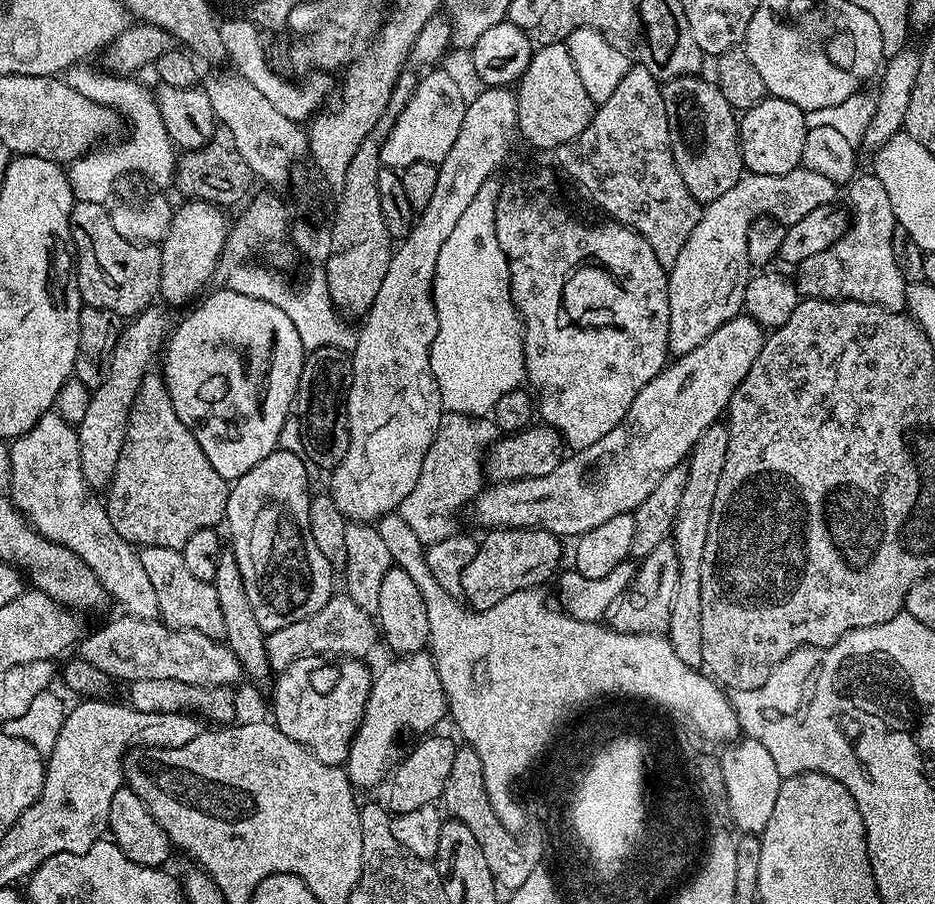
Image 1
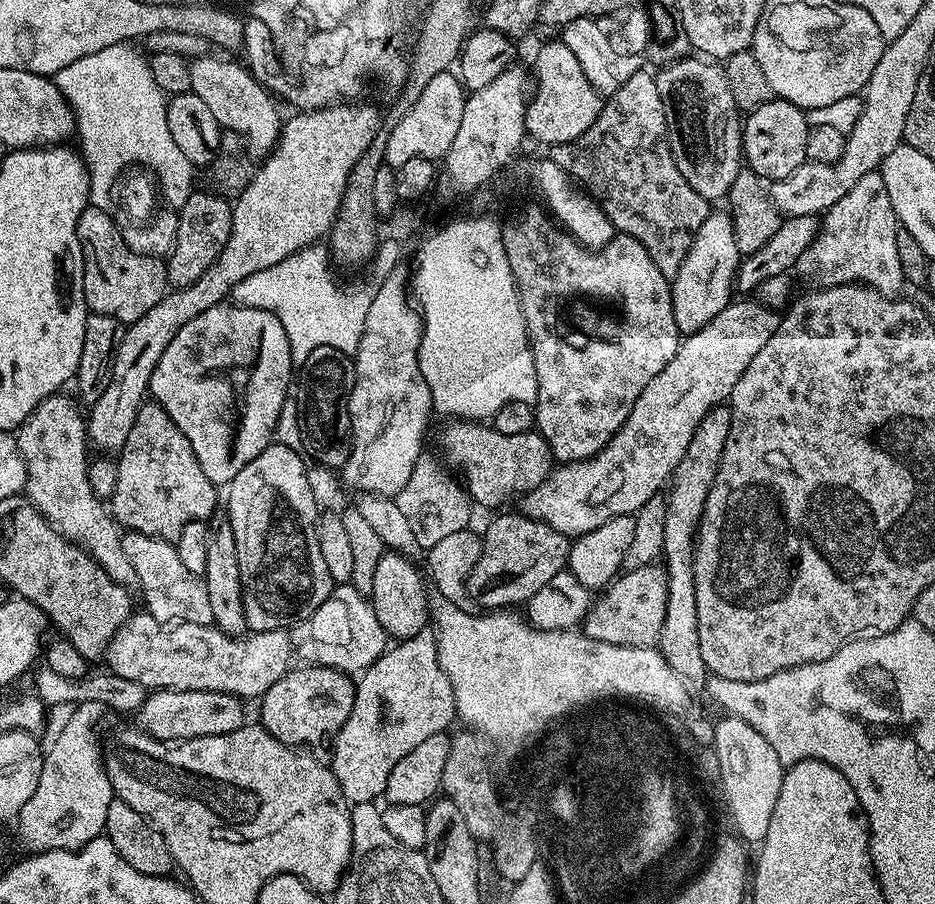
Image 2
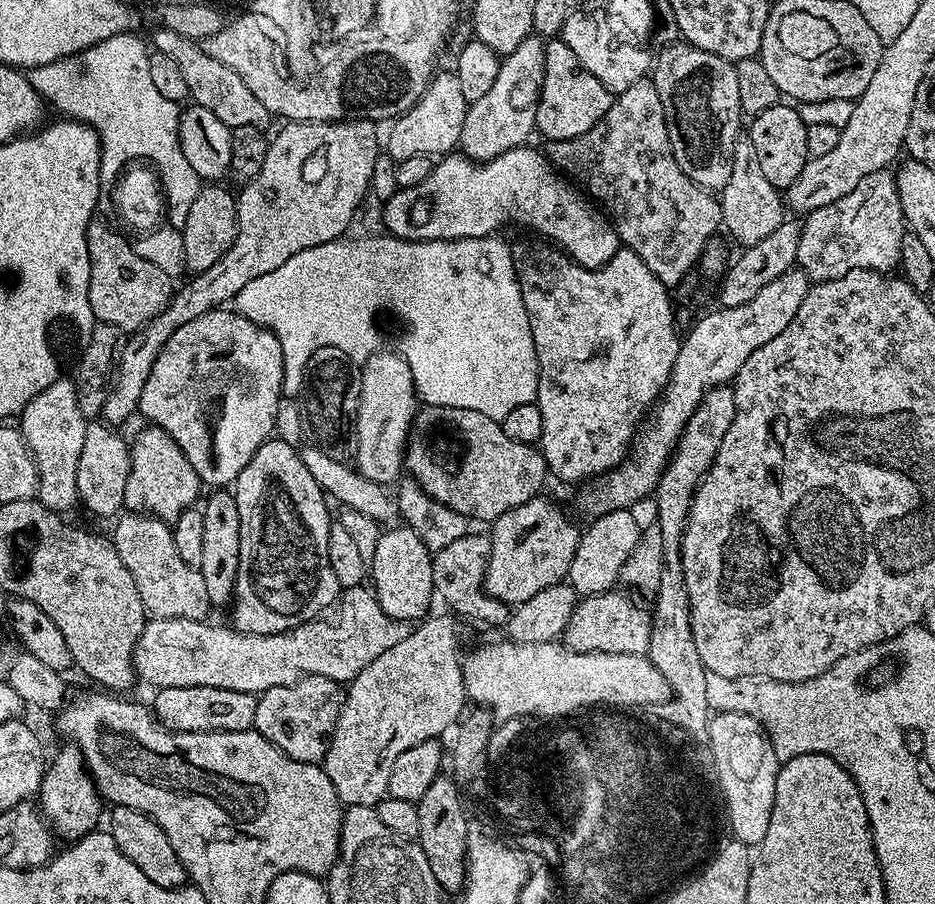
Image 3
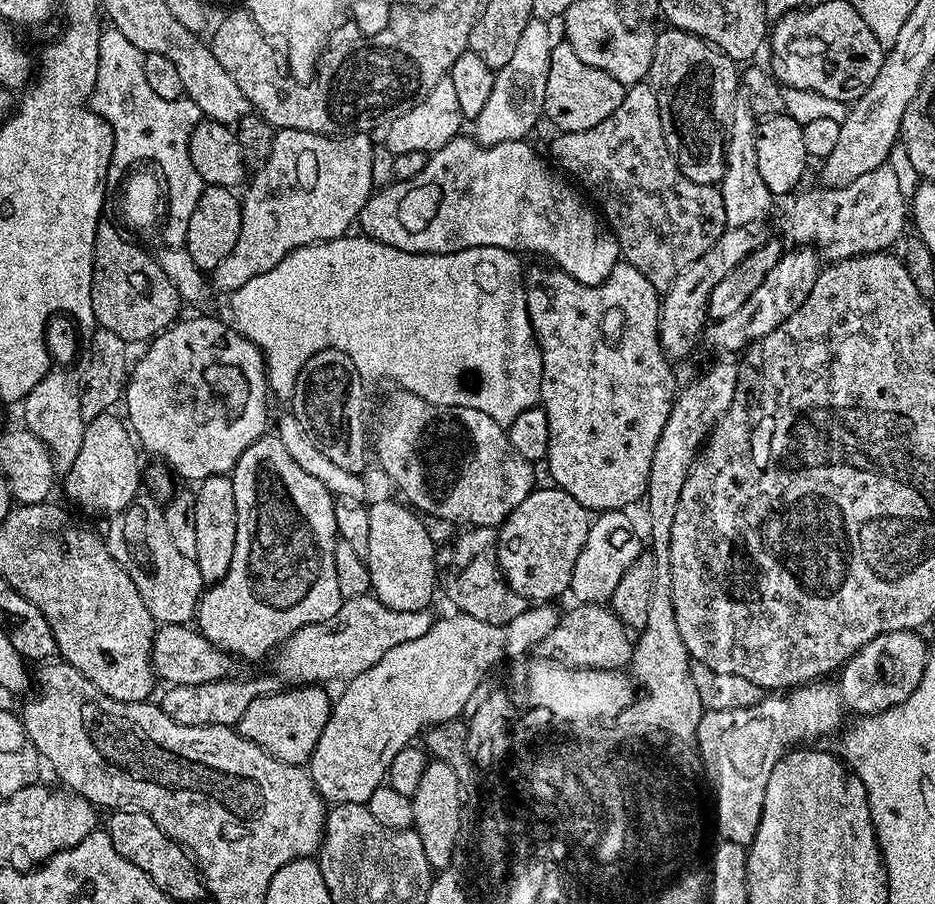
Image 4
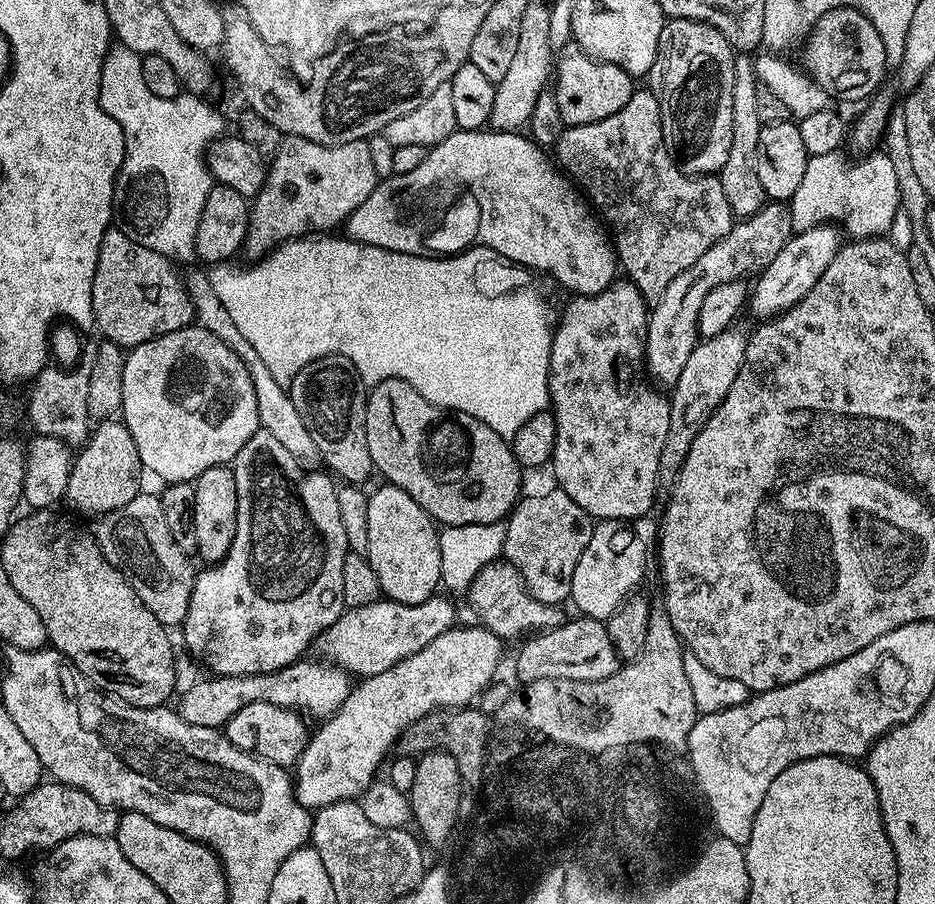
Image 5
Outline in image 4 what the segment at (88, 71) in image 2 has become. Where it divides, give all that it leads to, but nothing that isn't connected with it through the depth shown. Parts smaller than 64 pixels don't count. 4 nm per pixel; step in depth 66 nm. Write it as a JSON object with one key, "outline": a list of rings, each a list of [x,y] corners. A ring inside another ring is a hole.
{"outline":[[[105,27],[98,42],[97,78],[90,97],[90,107],[112,127],[112,156],[117,166],[128,164],[128,160],[136,156],[153,156],[155,160],[160,160],[160,164],[164,164],[164,172],[168,172],[168,184],[172,184],[172,221],[168,227],[167,247],[179,248],[190,226],[190,214],[194,214],[194,206],[198,206],[198,198],[206,187],[198,170],[194,170],[194,162],[190,162],[188,149],[190,134],[202,117],[192,100],[158,98],[158,94],[150,90],[146,73],[142,71],[144,54],[117,28]]]}

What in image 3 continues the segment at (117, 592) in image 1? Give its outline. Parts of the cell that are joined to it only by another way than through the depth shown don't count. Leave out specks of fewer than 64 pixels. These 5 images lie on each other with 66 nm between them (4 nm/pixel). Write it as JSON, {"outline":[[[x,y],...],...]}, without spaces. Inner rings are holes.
{"outline":[[[57,378],[27,404],[18,417],[18,431],[28,444],[38,474],[38,499],[50,510],[68,514],[79,501],[77,473],[87,423],[78,410],[76,386],[71,379]]]}

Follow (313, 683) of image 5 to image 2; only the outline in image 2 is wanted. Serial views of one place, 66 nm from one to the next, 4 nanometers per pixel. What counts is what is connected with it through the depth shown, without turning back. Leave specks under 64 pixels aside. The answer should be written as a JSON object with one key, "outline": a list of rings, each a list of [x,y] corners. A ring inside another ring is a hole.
{"outline":[[[158,688],[147,693],[144,705],[138,712],[139,727],[156,740],[179,742],[203,736],[230,734],[243,728],[245,701],[239,696],[207,692],[206,690],[166,690]]]}

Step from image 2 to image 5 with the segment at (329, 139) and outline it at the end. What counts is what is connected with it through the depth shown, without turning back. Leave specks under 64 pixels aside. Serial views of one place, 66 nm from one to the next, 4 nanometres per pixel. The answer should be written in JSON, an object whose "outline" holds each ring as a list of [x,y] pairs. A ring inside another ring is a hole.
{"outline":[[[289,136],[281,139],[280,149],[271,157],[267,165],[268,176],[264,179],[264,189],[259,192],[250,204],[248,217],[248,237],[244,240],[243,251],[249,252],[252,258],[260,258],[273,251],[277,246],[297,238],[308,238],[313,234],[328,234],[336,227],[343,225],[366,198],[375,190],[378,177],[374,162],[370,158],[370,146],[367,140],[355,140],[325,148],[318,142],[306,138]]]}

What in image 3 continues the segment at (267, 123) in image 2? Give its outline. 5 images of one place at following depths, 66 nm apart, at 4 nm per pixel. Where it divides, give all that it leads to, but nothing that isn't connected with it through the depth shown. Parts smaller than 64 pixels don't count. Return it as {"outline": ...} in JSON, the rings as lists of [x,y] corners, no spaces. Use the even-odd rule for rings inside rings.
{"outline":[[[165,30],[157,31],[153,34],[152,40],[150,39],[151,47],[155,51],[167,54],[169,58],[174,58],[174,62],[178,62],[182,78],[188,87],[189,97],[195,103],[206,106],[206,110],[210,110],[210,114],[214,114],[214,118],[218,118],[218,122],[222,122],[230,129],[259,129],[264,126],[260,124],[270,120],[270,113],[266,106],[254,96],[249,87],[242,82],[242,78],[229,66],[218,62],[216,58],[207,57],[197,41]]]}

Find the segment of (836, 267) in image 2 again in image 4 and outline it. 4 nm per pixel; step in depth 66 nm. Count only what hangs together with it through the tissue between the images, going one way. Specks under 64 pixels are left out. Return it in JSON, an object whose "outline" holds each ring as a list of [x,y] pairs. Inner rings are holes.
{"outline":[[[888,163],[841,188],[819,187],[809,192],[801,191],[795,197],[792,236],[797,245],[815,248],[825,261],[849,260],[865,256],[867,252],[883,252],[905,235],[904,220],[906,224],[910,208],[898,187],[897,175]]]}

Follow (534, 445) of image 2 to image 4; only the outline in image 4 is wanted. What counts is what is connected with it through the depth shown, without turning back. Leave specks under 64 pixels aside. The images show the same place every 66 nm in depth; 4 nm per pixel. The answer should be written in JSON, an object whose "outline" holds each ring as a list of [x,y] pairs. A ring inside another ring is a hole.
{"outline":[[[403,390],[393,394],[376,436],[374,432],[374,454],[380,458],[381,470],[396,483],[399,495],[415,511],[448,520],[455,526],[496,528],[538,484],[533,461],[522,458],[522,454],[510,446],[505,425],[494,422],[490,414],[462,406],[438,406]]]}

